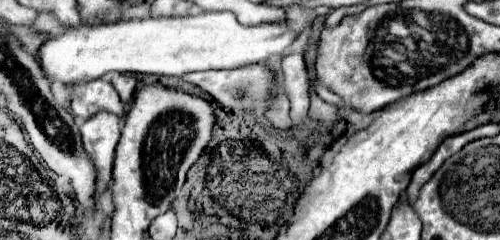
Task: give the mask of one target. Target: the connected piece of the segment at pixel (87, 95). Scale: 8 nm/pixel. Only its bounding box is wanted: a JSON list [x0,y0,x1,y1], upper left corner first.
[72,79,124,119]

